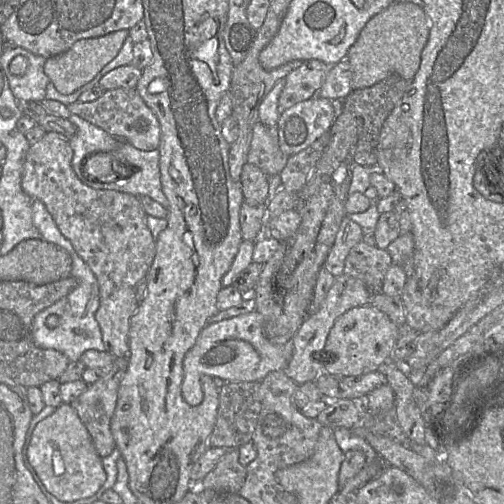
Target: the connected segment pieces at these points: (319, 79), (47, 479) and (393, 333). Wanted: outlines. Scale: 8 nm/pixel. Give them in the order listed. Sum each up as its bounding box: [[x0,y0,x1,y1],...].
[[279,60,329,115],[25,402,107,502],[323,304,407,376]]

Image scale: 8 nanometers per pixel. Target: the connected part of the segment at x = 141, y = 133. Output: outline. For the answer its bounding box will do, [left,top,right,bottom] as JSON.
[67,89,160,151]

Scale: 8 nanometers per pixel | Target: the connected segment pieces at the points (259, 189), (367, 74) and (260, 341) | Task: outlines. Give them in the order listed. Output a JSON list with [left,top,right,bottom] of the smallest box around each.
[[240,163,271,206],[347,2,429,91],[182,310,293,406]]

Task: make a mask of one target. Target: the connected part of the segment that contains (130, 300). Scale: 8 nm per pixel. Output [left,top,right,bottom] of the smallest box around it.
[22,132,156,359]

